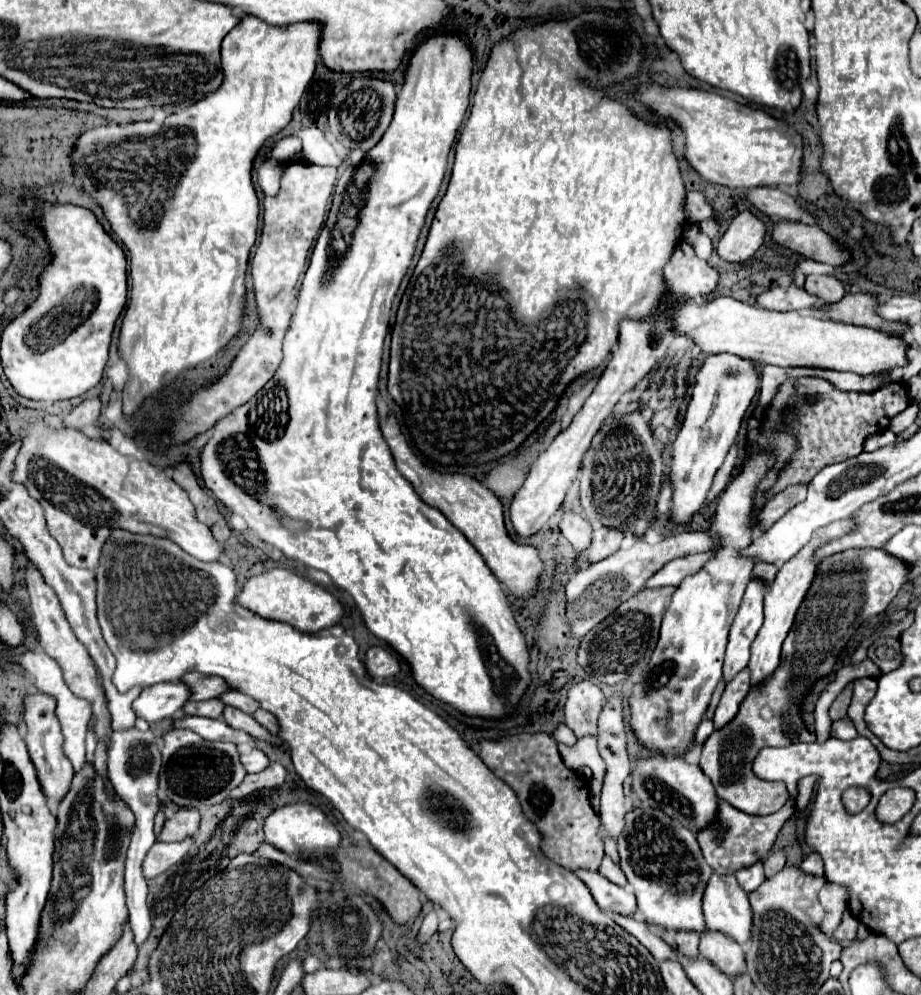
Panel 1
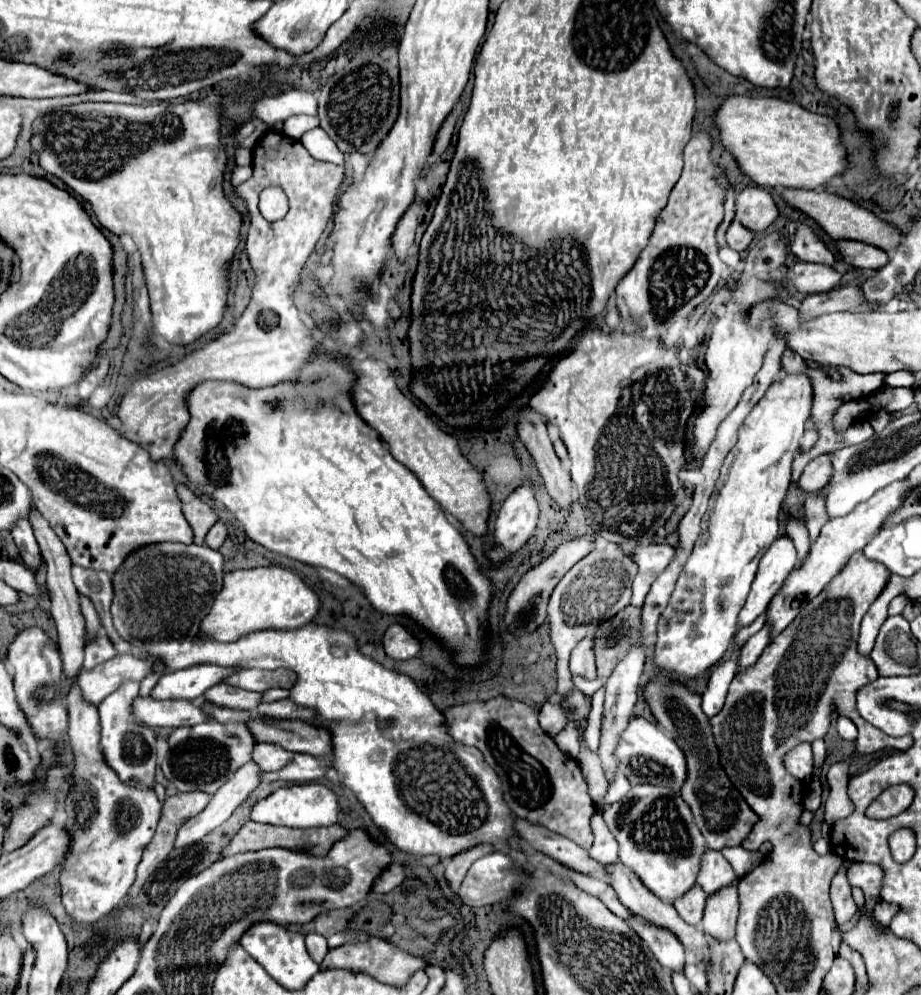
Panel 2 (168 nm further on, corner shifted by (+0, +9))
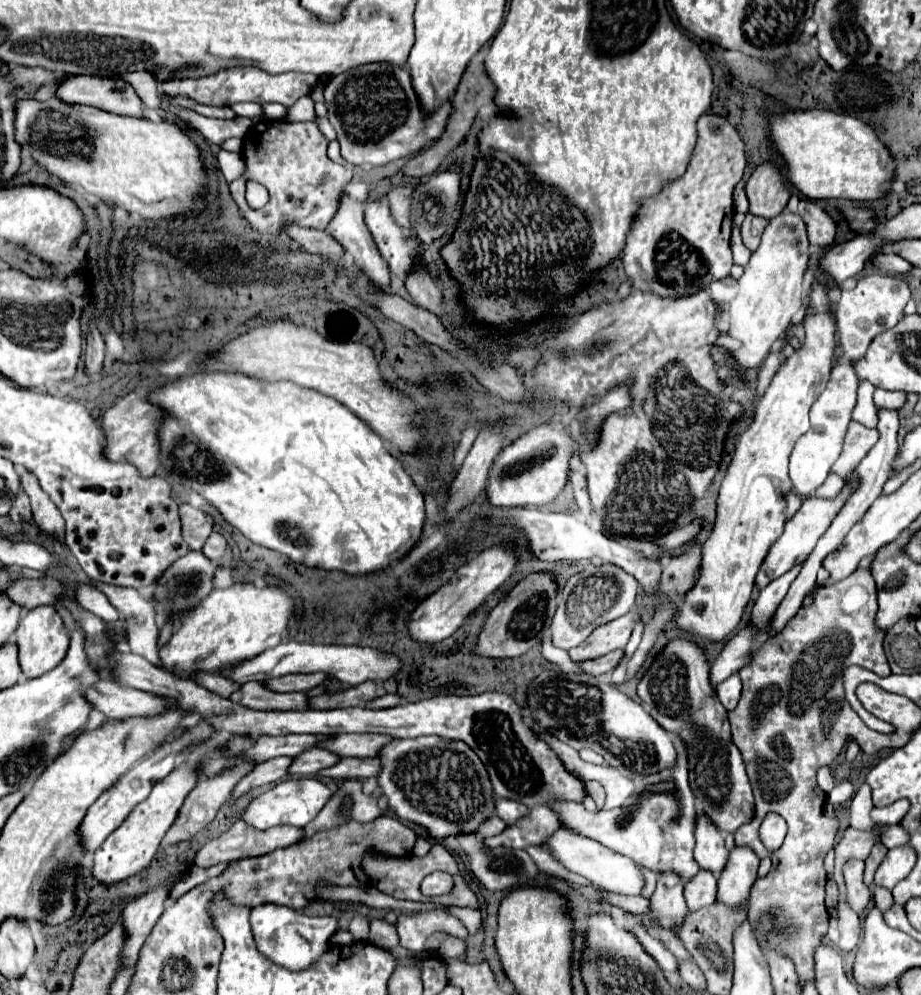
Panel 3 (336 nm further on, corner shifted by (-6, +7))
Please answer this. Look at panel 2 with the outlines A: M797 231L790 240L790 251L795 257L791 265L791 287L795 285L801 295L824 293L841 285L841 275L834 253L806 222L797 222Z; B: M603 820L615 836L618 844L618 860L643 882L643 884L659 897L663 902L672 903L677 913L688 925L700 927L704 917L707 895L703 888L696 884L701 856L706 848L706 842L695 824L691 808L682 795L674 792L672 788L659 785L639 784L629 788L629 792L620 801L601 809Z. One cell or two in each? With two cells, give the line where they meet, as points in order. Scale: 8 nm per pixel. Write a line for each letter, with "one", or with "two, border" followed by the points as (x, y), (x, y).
A: two, border (795, 259), (816, 263), (836, 265)
B: two, border (696, 884), (683, 894), (670, 902)

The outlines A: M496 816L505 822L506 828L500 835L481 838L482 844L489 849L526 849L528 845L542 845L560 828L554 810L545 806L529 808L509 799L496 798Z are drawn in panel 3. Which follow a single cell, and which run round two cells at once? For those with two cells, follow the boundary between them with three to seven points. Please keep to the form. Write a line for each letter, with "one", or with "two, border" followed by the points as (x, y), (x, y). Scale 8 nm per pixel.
A: two, border (530, 808), (529, 814), (525, 818), (515, 824), (506, 826)

